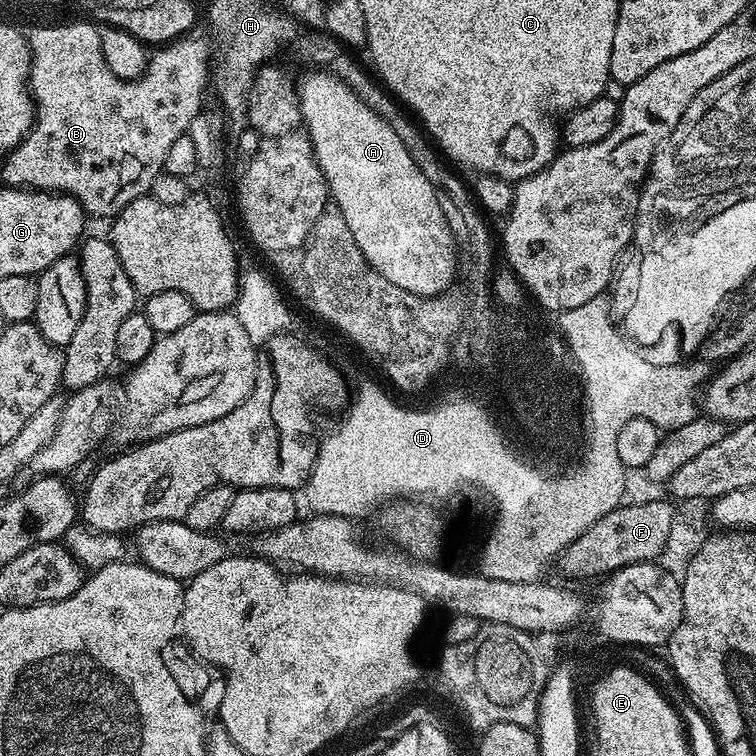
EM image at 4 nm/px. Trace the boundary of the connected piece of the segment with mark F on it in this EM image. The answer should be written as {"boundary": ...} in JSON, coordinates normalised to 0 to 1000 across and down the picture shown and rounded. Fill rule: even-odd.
{"boundary":[[[874,659],[844,669],[821,669],[791,685],[786,696],[780,696],[762,714],[755,714],[754,722],[749,722],[743,733],[747,759],[762,767],[775,767],[780,762],[799,765],[819,751],[866,742],[881,722],[890,693],[897,688],[893,675],[881,663]]]}

